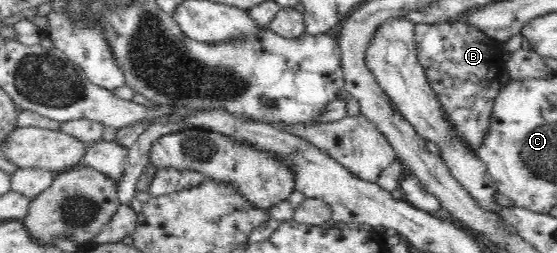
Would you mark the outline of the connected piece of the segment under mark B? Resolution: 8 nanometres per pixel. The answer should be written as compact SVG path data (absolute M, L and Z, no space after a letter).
M457 20L439 24L417 24L414 35L416 56L418 63L425 71L425 78L435 98L439 102L440 111L444 120L451 127L451 135L467 146L473 153L483 146L489 135L490 119L493 115L495 100L501 92L502 84L498 82L504 68L504 48L499 40L488 36L479 30L479 27L470 24L467 20Z

